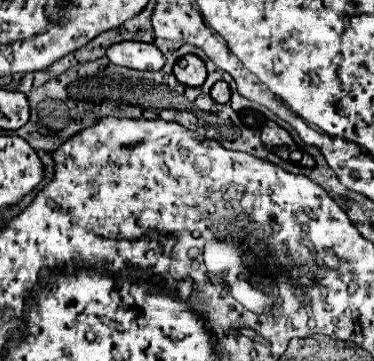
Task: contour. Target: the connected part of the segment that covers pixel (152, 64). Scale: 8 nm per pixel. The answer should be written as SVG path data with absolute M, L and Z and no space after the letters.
M118 42L106 50L106 56L116 66L126 66L134 70L160 70L164 66L164 56L154 44L144 42Z

